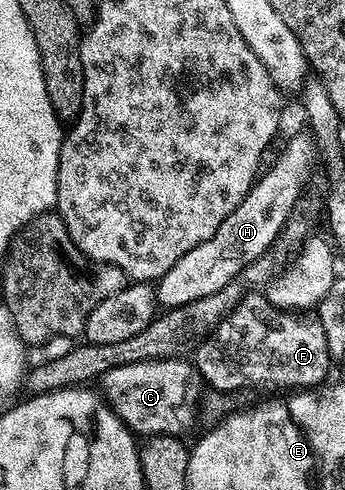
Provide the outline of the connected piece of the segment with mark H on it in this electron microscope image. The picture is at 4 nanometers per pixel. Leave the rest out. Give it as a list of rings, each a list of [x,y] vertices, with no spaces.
[[[306,130],[296,133],[287,142],[286,149],[275,158],[274,165],[267,172],[265,169],[255,180],[244,202],[240,202],[240,206],[236,206],[236,210],[232,210],[232,214],[228,214],[228,218],[220,222],[220,230],[216,230],[216,234],[212,234],[208,242],[200,242],[200,246],[188,250],[188,254],[184,254],[184,258],[180,258],[176,266],[172,266],[172,270],[168,270],[168,274],[164,274],[161,280],[157,281],[157,303],[167,310],[184,306],[185,303],[194,302],[206,295],[215,294],[222,287],[237,281],[249,264],[261,261],[266,256],[265,252],[268,250],[270,252],[275,247],[275,240],[288,222],[294,208],[299,207],[301,200],[298,199],[302,196],[302,187],[305,186],[306,179],[310,176],[310,167],[314,164],[314,152],[316,153],[316,145],[313,135]]]

